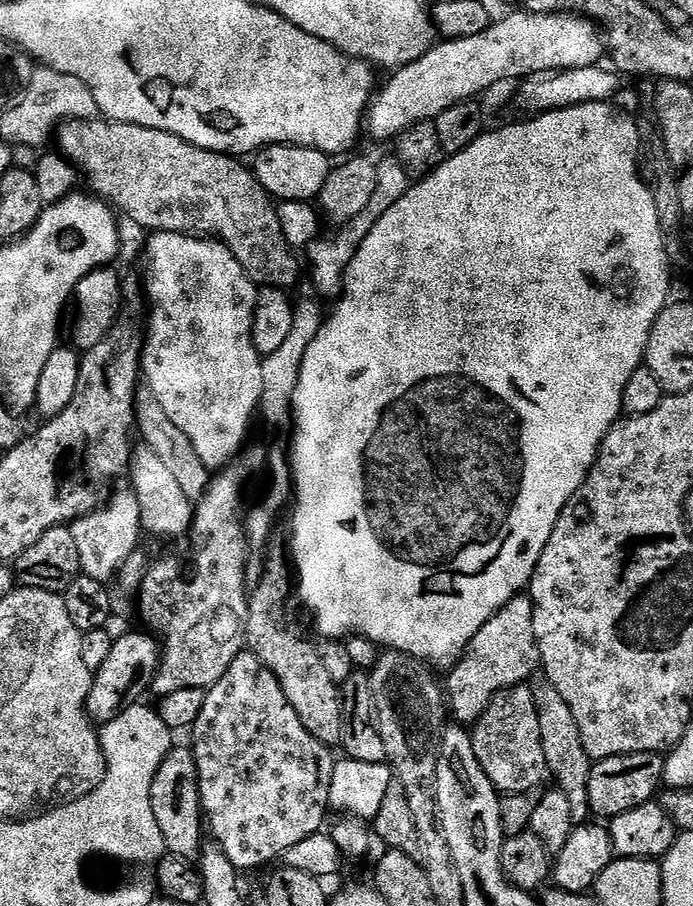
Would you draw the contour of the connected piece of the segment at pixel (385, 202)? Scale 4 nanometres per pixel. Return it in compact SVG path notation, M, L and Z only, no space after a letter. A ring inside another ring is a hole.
M388 158L384 161L381 159L377 163L376 174L378 184L374 186L374 194L370 198L370 203L363 208L362 214L358 214L352 220L339 225L337 232L340 233L333 240L318 238L312 244L309 244L306 249L306 255L308 255L306 276L308 274L309 278L312 279L308 280L317 297L333 296L333 298L336 298L341 295L344 274L348 271L350 262L358 254L362 242L368 237L370 230L374 230L374 226L382 218L382 214L386 214L386 210L390 210L390 206L394 206L394 202L398 202L398 198L405 196L409 190L408 175L404 173L402 166L394 158Z

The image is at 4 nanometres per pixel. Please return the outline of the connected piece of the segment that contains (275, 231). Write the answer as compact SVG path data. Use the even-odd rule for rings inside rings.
M97 118L94 120L66 120L63 124L55 129L56 144L59 155L65 160L71 162L77 169L84 171L84 176L88 179L88 184L93 193L99 199L107 202L121 217L129 216L134 223L140 228L148 228L149 233L153 232L183 232L190 236L198 236L201 238L215 238L219 243L225 244L230 250L230 254L234 254L234 258L238 258L238 262L242 266L242 270L247 274L253 284L263 286L265 288L278 288L281 290L291 290L297 287L296 278L302 274L302 264L296 261L297 253L286 242L286 238L282 234L282 226L278 222L278 214L276 213L277 205L274 203L263 186L254 178L251 167L247 163L241 162L239 159L233 158L231 155L222 152L211 152L205 148L199 148L193 144L188 144L182 138L178 138L169 132L162 130L154 130L146 126L138 126L137 124L127 124L121 120L107 120Z

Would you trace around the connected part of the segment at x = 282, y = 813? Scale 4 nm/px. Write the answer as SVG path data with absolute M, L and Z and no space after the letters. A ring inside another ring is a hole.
M241 651L240 655L234 658L234 662L230 662L230 670L226 670L226 674L222 674L220 681L205 691L204 705L198 714L196 723L190 729L190 735L192 735L192 741L190 741L192 757L196 760L196 782L200 788L200 811L203 823L206 825L207 835L209 832L216 839L213 840L215 847L226 854L226 858L237 870L260 868L263 864L270 863L271 860L279 861L284 852L290 850L295 843L319 833L325 827L323 826L324 815L330 812L328 791L332 781L334 756L328 753L331 751L325 744L318 742L318 738L314 738L308 733L306 726L302 726L302 722L298 722L298 714L294 714L294 706L290 706L290 702L286 702L286 694L282 694L282 690L278 686L278 678L274 678L274 674L270 674L270 670L266 670L266 666L262 666L262 662L258 662L258 658L253 652Z

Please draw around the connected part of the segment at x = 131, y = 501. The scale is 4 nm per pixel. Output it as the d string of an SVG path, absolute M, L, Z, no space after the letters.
M131 491L118 493L108 508L104 507L97 507L96 511L86 514L81 520L73 520L70 525L78 546L81 573L100 583L111 581L117 575L132 552L137 551L139 544L136 543L142 537L140 507Z

